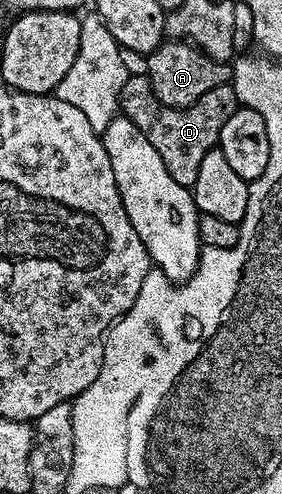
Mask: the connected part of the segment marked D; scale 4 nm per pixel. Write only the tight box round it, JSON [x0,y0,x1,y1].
[119,76,240,188]

